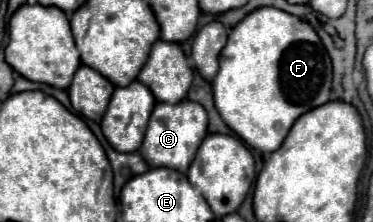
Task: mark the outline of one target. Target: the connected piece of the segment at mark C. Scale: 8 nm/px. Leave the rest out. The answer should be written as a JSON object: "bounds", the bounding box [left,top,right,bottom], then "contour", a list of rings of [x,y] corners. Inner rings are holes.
{"bounds":[140,100,208,174],"contour":[[[184,100],[178,104],[158,102],[148,122],[148,130],[146,130],[140,154],[144,154],[144,160],[148,162],[150,168],[172,166],[172,170],[180,170],[184,174],[192,164],[192,158],[196,156],[200,142],[208,134],[206,128],[208,128],[208,116],[198,102],[192,102],[192,100]]]}

